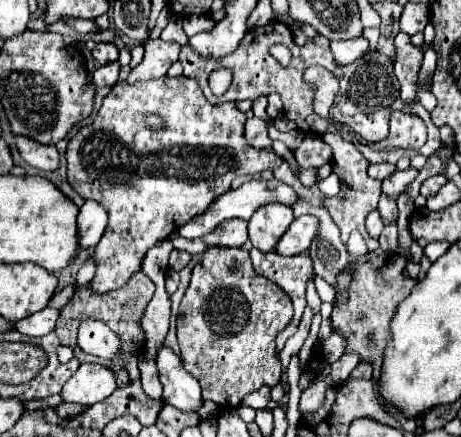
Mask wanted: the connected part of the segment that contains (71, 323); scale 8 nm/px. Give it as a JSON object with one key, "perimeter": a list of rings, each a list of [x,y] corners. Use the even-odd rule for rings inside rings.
{"perimeter":[[[144,272],[134,274],[134,276],[128,280],[126,286],[122,286],[122,288],[118,288],[118,290],[110,290],[110,292],[106,292],[106,294],[98,294],[98,292],[94,292],[90,286],[78,286],[76,294],[72,296],[72,300],[60,310],[60,318],[58,318],[58,322],[56,322],[56,334],[58,334],[58,338],[60,338],[60,342],[62,342],[64,346],[70,346],[70,348],[74,350],[74,356],[76,356],[80,362],[94,362],[94,360],[98,360],[98,358],[88,356],[88,354],[80,354],[80,350],[78,350],[78,346],[76,346],[76,342],[74,342],[80,320],[84,320],[84,318],[102,320],[104,324],[108,324],[108,326],[124,340],[124,344],[130,344],[132,340],[142,340],[142,338],[144,338],[144,332],[142,332],[142,328],[140,328],[140,318],[142,318],[142,314],[144,314],[146,304],[148,304],[150,298],[152,298],[152,294],[154,294],[154,284],[152,284],[152,280],[150,280]]]}

